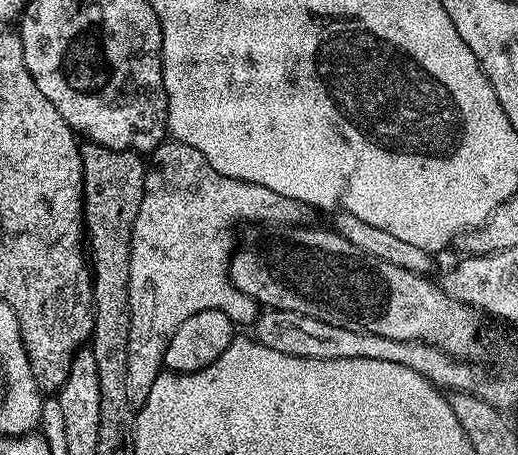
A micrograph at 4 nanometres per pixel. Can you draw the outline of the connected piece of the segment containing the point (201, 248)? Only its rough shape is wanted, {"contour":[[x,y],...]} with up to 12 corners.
{"contour":[[164,140],[129,255],[129,395],[142,407],[173,331],[261,312],[231,282],[242,223],[295,227],[269,187]]}

